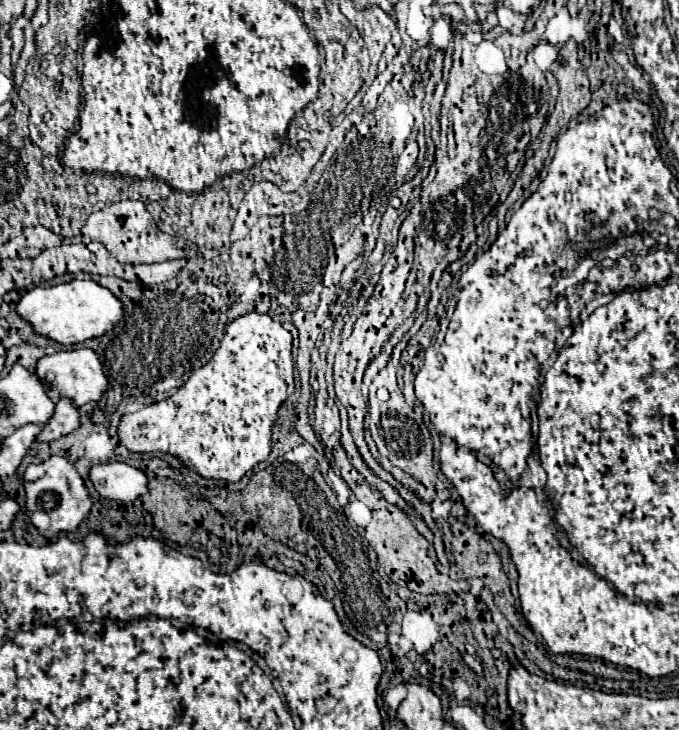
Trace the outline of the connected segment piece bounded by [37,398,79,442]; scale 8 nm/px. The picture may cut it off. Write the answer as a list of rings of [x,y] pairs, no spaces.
[[[61,398],[55,406],[53,418],[43,426],[39,434],[39,442],[51,442],[61,436],[67,436],[79,428],[79,408],[69,398]]]

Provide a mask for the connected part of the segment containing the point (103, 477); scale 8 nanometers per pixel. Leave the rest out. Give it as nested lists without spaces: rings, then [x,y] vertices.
[[[107,462],[91,468],[89,478],[103,498],[119,500],[123,504],[133,502],[143,492],[147,494],[147,476],[139,468],[123,462]]]

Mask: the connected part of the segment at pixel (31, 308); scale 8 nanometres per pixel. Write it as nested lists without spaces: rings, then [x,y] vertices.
[[[71,280],[57,286],[33,288],[17,304],[17,312],[37,334],[43,334],[59,344],[75,344],[111,332],[123,318],[123,302],[105,286],[93,280]]]

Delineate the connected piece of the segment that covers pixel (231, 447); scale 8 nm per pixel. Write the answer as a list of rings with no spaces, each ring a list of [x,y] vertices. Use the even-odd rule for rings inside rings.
[[[249,312],[245,316],[239,316],[237,320],[233,320],[231,324],[227,324],[225,336],[221,340],[219,350],[215,352],[213,360],[209,364],[205,364],[201,370],[195,370],[191,374],[191,378],[187,380],[187,384],[183,388],[179,388],[173,396],[169,396],[163,402],[155,402],[151,406],[145,406],[141,410],[137,410],[135,414],[125,414],[119,422],[119,440],[125,448],[129,448],[131,452],[169,452],[173,456],[177,456],[185,466],[193,466],[195,472],[199,472],[203,478],[221,478],[227,482],[239,482],[243,478],[245,472],[249,472],[251,468],[255,468],[257,462],[267,460],[269,452],[271,452],[271,428],[275,424],[275,416],[279,406],[287,400],[289,394],[293,394],[295,390],[295,382],[293,382],[293,357],[292,357],[292,335],[281,326],[281,322],[273,320],[267,314],[257,314],[257,312]]]

